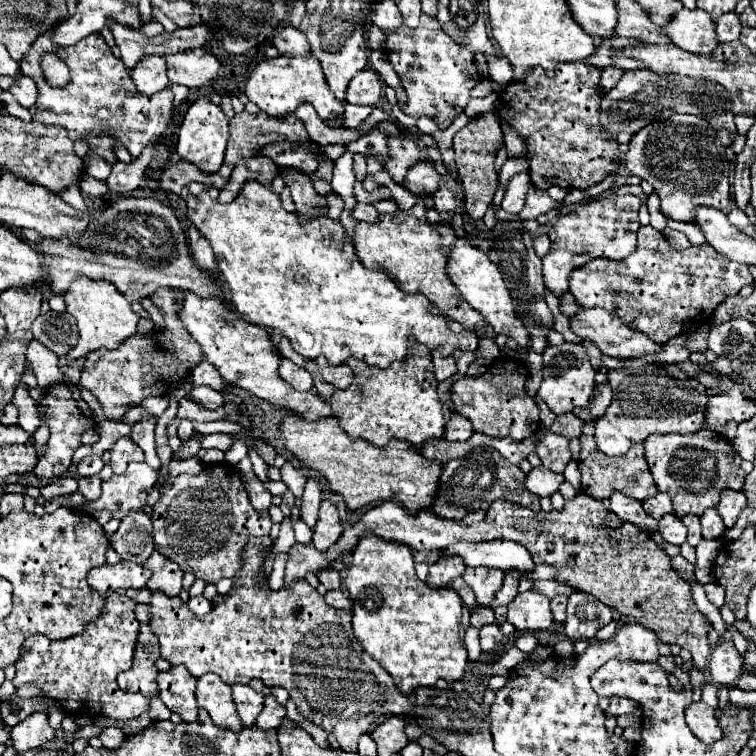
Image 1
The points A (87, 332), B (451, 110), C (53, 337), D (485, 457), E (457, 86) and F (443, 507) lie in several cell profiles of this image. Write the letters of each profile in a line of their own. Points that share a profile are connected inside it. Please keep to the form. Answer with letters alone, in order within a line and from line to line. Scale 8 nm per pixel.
A
B E
C
D F

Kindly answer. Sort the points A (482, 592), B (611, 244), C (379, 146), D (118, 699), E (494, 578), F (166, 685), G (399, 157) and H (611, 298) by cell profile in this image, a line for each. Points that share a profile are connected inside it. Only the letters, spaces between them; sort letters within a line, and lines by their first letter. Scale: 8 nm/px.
A E
B
C
D
F
G
H

